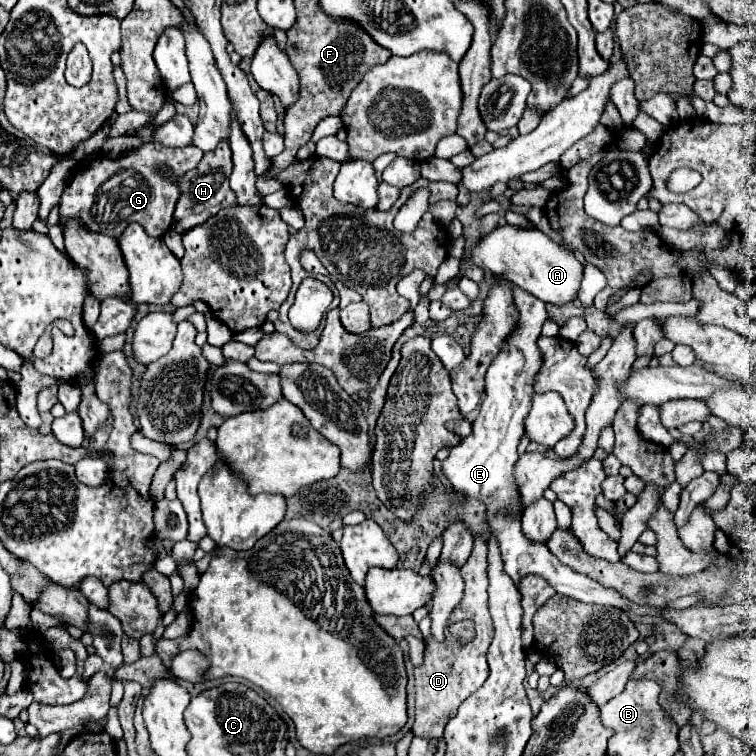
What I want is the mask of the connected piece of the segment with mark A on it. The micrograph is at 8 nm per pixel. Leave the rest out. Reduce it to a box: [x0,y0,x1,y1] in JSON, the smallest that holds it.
[463,224,583,304]

